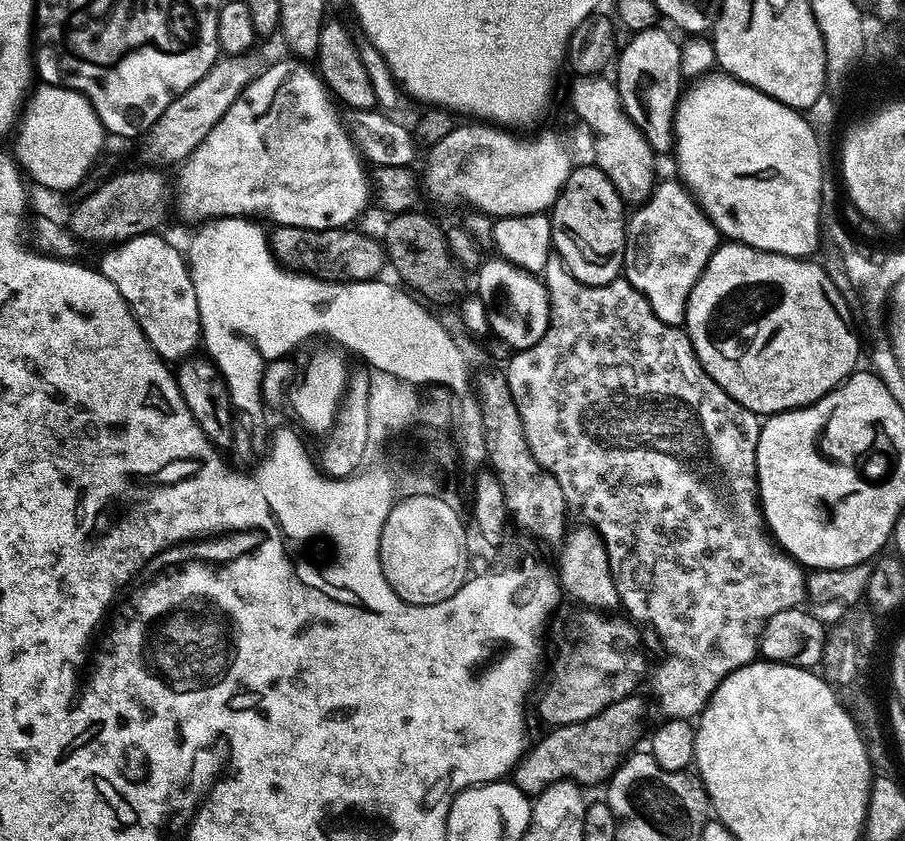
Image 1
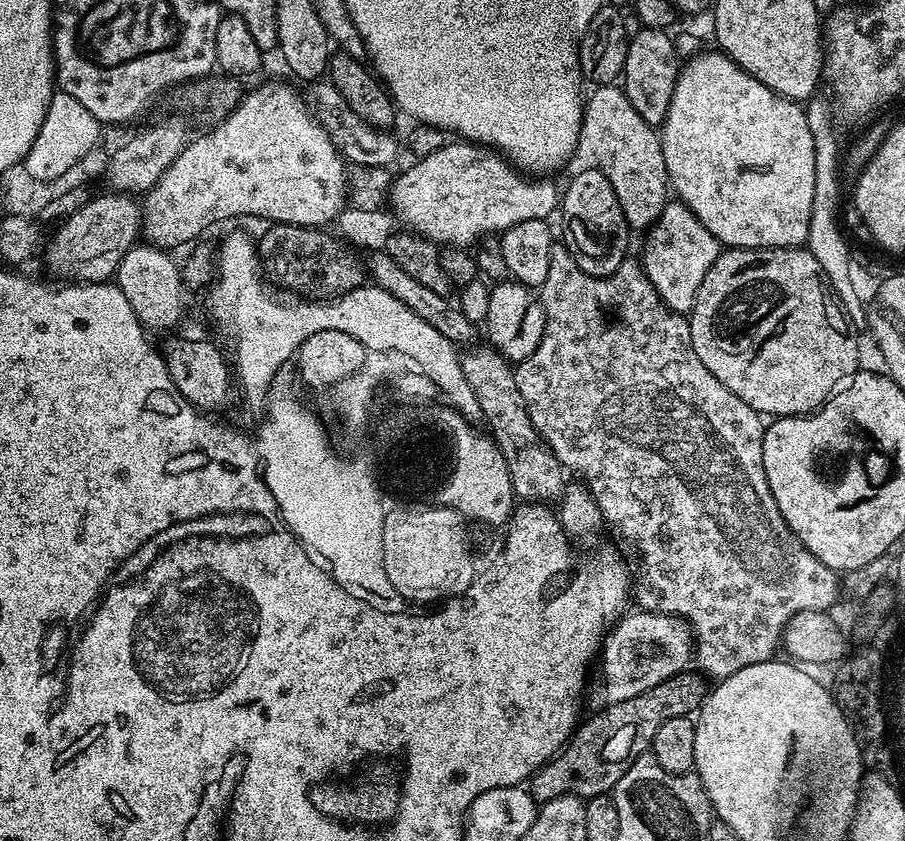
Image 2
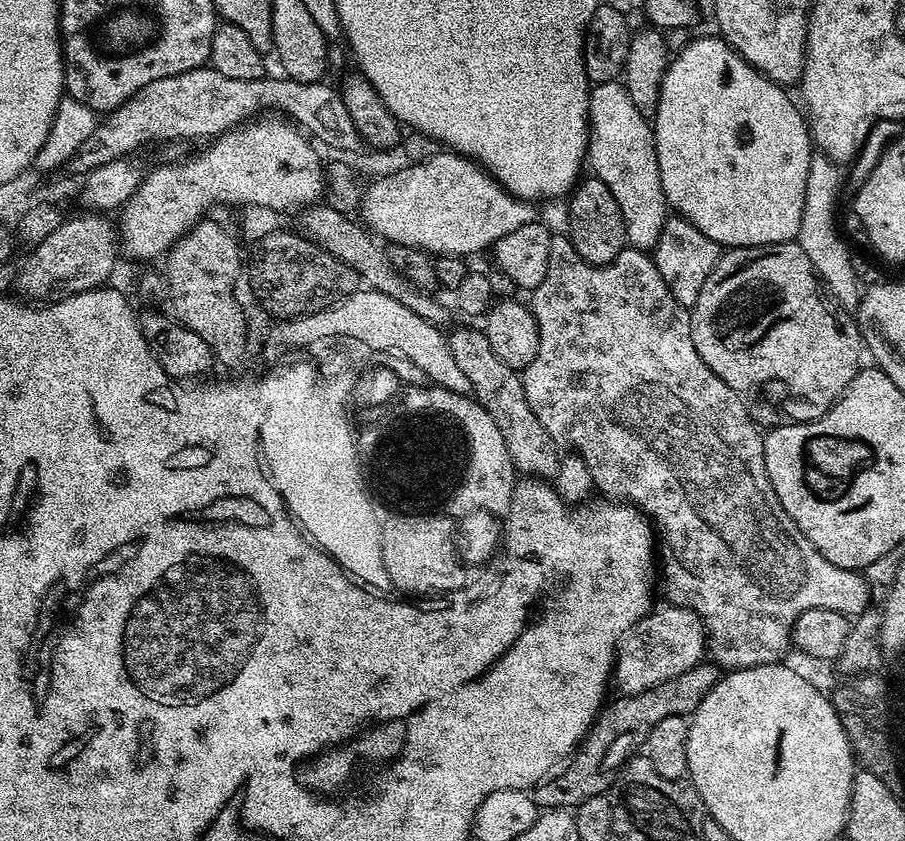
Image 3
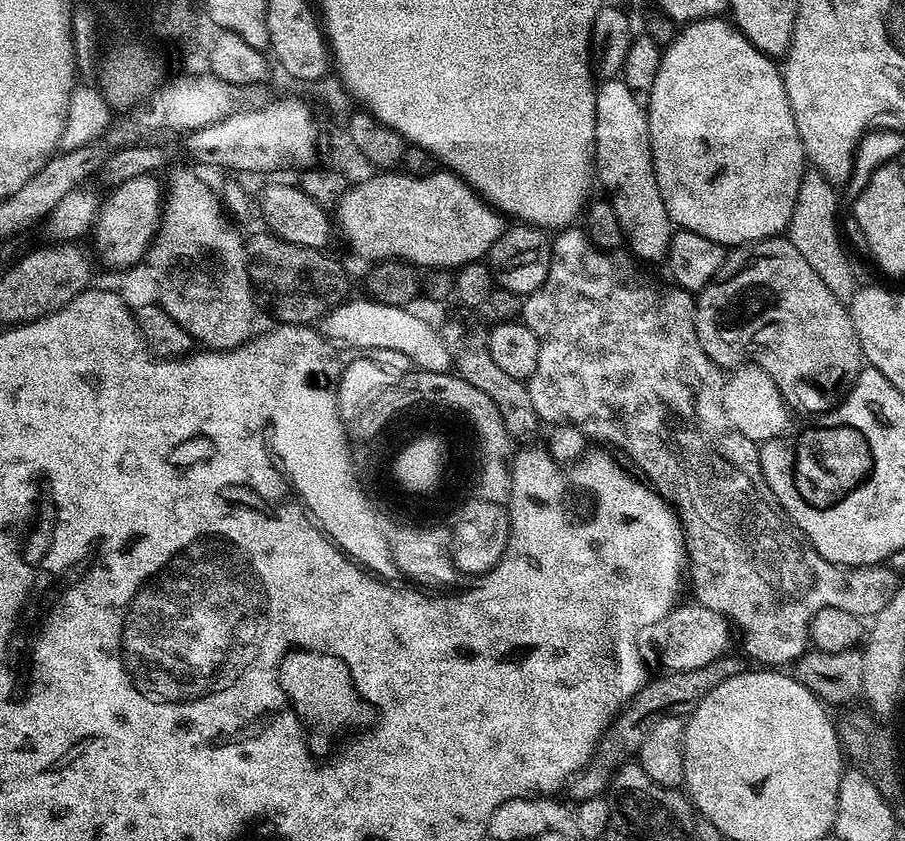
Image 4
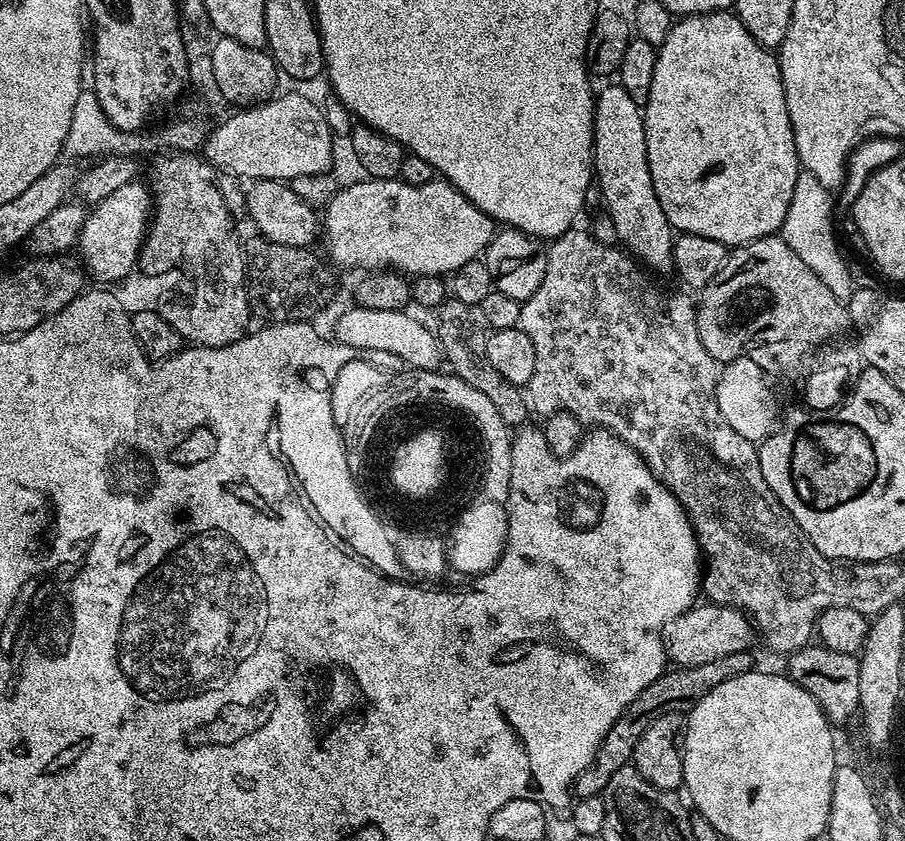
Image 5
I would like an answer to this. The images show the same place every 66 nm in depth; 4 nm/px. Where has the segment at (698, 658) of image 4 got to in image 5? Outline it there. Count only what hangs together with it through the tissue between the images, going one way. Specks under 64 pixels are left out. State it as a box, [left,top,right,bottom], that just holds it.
[662,602,754,668]

